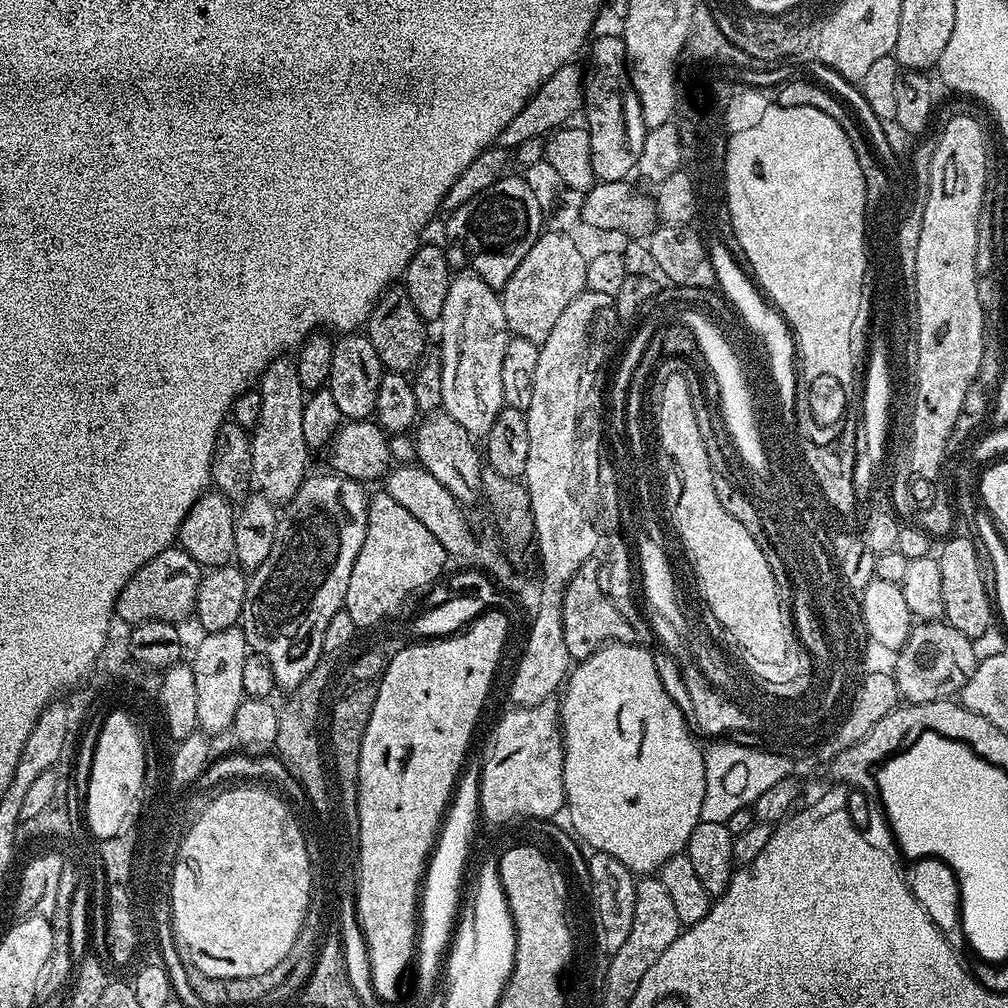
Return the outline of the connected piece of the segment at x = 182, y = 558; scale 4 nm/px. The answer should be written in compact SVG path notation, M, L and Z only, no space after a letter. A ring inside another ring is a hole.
M173 546L162 550L150 562L146 562L122 586L122 594L118 594L116 599L115 615L120 616L128 623L128 626L135 626L144 620L165 620L171 624L181 622L193 615L200 581L202 579L202 569L190 554L186 554L184 549Z

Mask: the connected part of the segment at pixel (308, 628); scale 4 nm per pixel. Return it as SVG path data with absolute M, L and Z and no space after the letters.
M327 474L309 475L294 494L292 500L283 505L276 522L274 550L248 576L246 598L242 602L242 614L238 625L243 632L249 649L263 658L276 679L277 689L293 690L311 674L321 656L326 628L334 614L344 607L346 586L350 586L350 570L368 529L369 493L364 493L365 485L349 476Z

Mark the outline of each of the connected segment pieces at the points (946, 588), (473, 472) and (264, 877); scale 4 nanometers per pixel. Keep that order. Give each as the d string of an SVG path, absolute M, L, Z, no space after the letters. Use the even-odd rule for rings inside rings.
M971 535L955 536L945 539L941 543L945 544L941 546L940 554L938 553L942 576L943 619L950 626L954 626L958 634L966 634L966 638L972 641L978 638L978 634L994 627L994 600L986 583L985 569L984 572L980 569L982 552L977 541Z
M432 414L421 419L415 429L414 439L416 458L420 467L429 471L434 478L438 478L454 499L464 506L481 499L485 473L482 467L482 452L481 449L480 452L476 449L477 441L473 436L466 430L462 430L462 426L454 422L454 418L443 414Z
M232 786L227 789L228 803L223 810L217 810L211 817L198 825L198 830L192 832L190 839L184 843L184 856L178 855L176 868L176 913L172 922L172 929L176 931L176 939L188 951L187 961L194 965L195 971L213 982L219 980L231 980L237 982L240 979L248 979L251 976L264 974L278 965L278 962L290 953L299 930L303 926L304 916L307 914L307 906L310 902L310 882L314 875L311 861L308 860L306 832L300 829L296 821L293 809L287 800L275 791L264 786Z

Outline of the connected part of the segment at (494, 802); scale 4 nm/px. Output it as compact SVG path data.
M555 699L538 706L511 709L496 728L491 729L493 748L489 750L487 771L482 772L484 808L488 816L506 817L514 812L551 813L565 807L564 799L564 730L560 727L560 710Z

